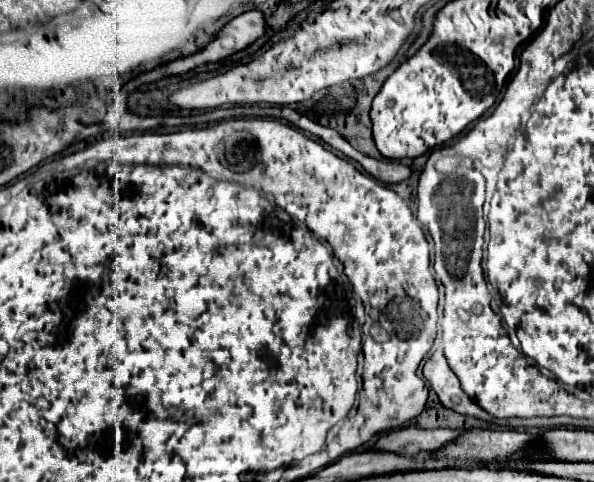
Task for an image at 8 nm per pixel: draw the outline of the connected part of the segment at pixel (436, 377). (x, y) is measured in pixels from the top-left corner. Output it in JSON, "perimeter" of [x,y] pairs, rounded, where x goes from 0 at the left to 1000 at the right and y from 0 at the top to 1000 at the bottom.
{"perimeter":[[[742,726],[729,730],[726,743],[715,751],[712,759],[712,780],[726,793],[729,809],[736,813],[742,838],[749,846],[759,846],[773,859],[783,863],[796,863],[796,867],[810,867],[816,876],[833,876],[837,884],[847,880],[847,871],[837,871],[830,863],[823,863],[820,855],[813,855],[813,846],[806,846],[776,805],[773,784],[766,780],[766,772],[756,763],[753,743],[746,739]]]}

